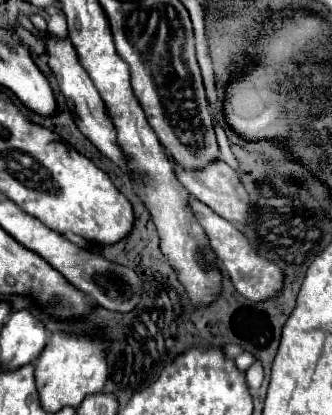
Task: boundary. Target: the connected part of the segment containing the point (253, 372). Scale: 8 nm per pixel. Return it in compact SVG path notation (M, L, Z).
M254 362L246 372L246 382L252 390L256 390L256 388L260 388L262 380L264 380L264 366L260 362Z

